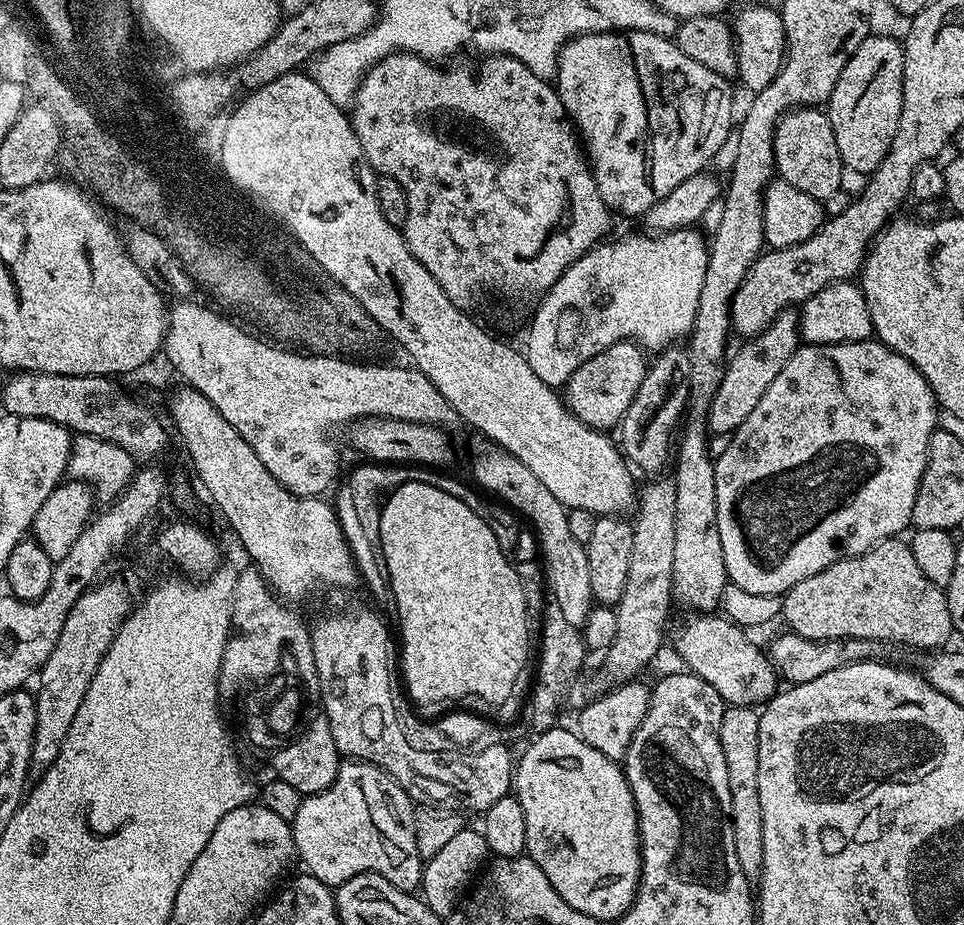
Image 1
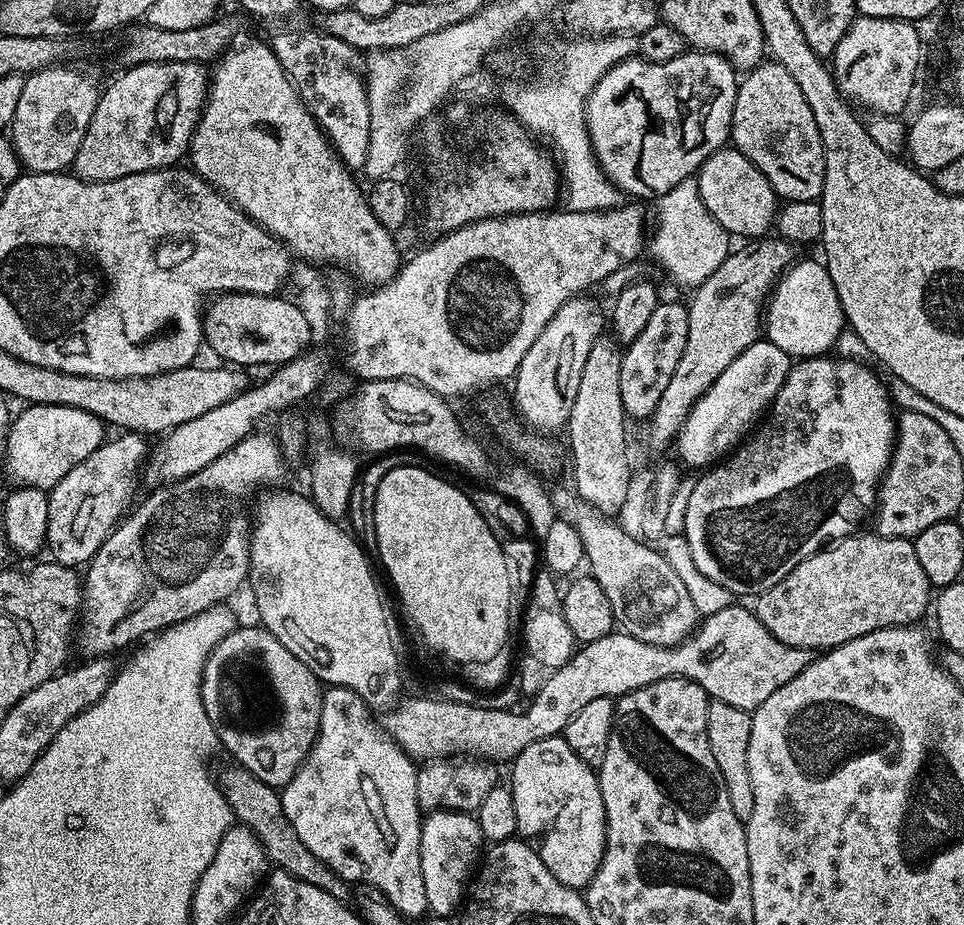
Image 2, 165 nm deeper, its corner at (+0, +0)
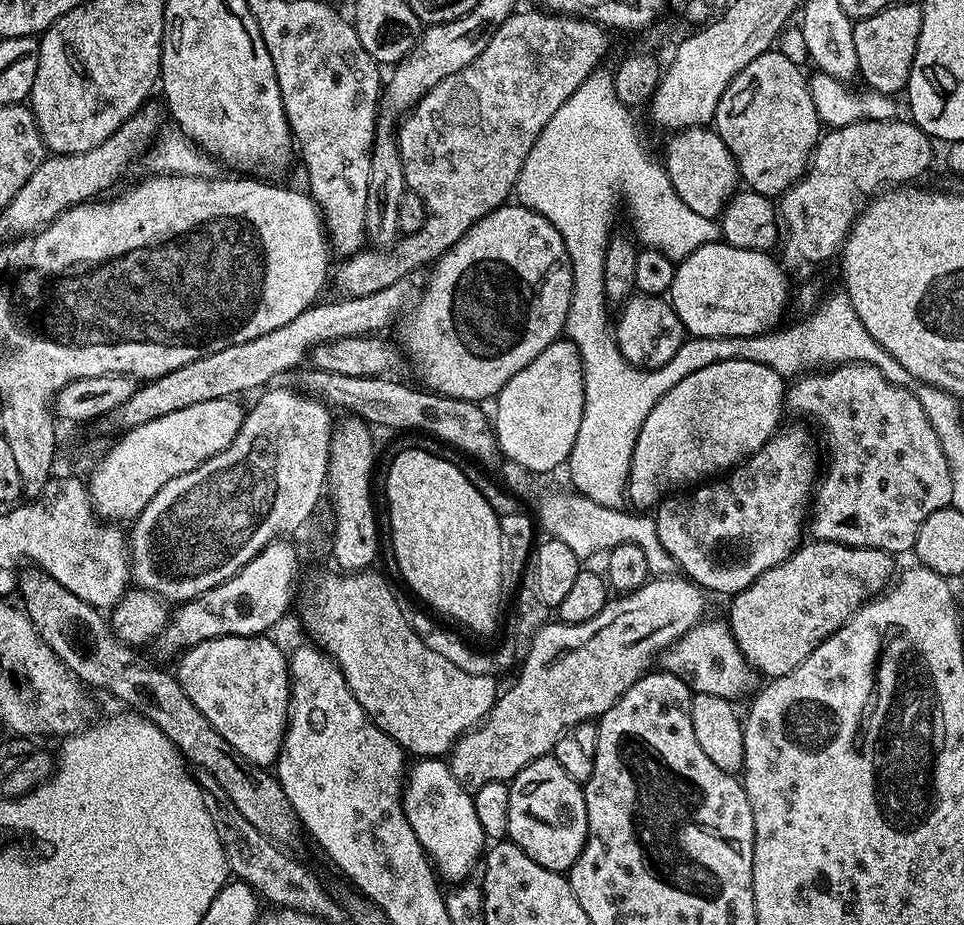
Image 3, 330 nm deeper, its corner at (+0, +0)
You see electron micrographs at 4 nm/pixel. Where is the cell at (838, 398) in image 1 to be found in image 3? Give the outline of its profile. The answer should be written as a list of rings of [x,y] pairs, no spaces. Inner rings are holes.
[[[800,424],[793,428],[781,427],[754,455],[727,474],[693,487],[683,494],[673,494],[661,500],[654,512],[658,538],[687,579],[699,584],[709,593],[741,592],[746,590],[746,586],[750,586],[750,582],[766,574],[766,570],[778,566],[800,547],[800,535],[806,532],[810,497],[817,483],[818,468],[816,472],[816,452],[812,449],[811,434]]]

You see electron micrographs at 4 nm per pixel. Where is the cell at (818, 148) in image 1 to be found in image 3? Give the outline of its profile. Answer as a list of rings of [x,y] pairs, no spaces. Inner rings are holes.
[[[769,50],[754,58],[750,66],[742,69],[726,86],[722,98],[716,107],[714,131],[730,150],[736,160],[739,179],[744,180],[751,191],[769,198],[779,198],[784,191],[794,187],[800,177],[808,170],[808,161],[822,135],[822,123],[816,113],[814,99],[811,98],[809,77],[788,56],[777,50]]]

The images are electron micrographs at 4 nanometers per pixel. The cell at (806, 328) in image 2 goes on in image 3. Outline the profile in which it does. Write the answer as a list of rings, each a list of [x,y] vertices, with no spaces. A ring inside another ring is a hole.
[[[717,242],[698,246],[698,250],[679,261],[670,303],[685,333],[692,338],[755,338],[773,331],[781,323],[784,306],[790,302],[785,265],[777,260],[768,252]]]

